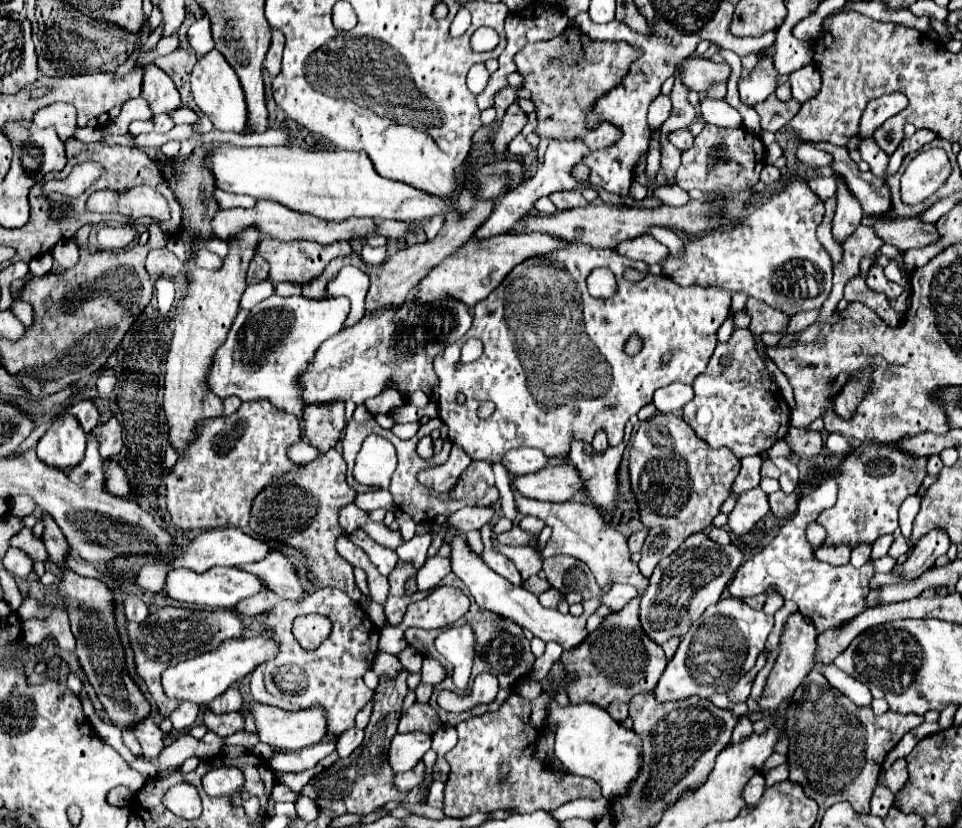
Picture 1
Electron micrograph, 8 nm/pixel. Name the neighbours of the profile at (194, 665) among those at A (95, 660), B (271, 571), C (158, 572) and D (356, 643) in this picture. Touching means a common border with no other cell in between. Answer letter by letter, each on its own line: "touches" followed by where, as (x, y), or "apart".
A: apart
B: apart
C: apart
D: touches (273, 657)

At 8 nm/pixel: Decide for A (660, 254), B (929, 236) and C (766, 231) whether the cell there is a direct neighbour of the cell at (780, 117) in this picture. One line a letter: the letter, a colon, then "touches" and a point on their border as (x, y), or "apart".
A: apart
B: apart
C: apart

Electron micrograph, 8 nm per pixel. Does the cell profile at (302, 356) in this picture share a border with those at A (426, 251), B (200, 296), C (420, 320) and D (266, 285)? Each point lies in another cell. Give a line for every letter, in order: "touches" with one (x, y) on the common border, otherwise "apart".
A: touches (313, 298)
B: touches (214, 356)
C: touches (311, 363)
D: touches (258, 302)

